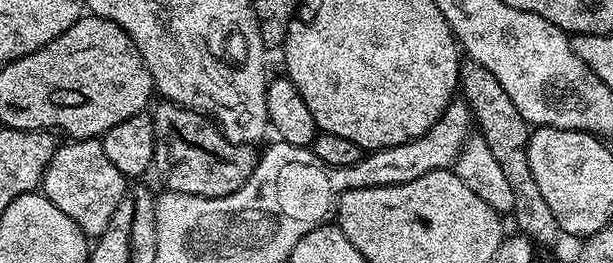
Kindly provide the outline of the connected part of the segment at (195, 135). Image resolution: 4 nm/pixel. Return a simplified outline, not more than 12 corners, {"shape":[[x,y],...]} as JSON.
{"shape":[[154,106],[154,172],[172,193],[224,197],[257,153],[209,117]]}

